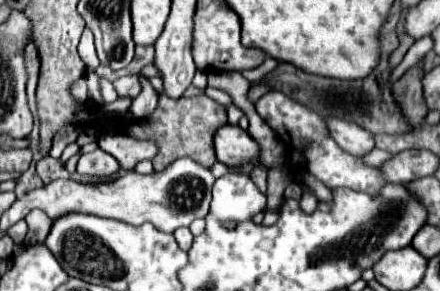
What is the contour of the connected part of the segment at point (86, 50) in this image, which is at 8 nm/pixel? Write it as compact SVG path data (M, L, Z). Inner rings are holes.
M88 28L84 30L84 34L80 38L78 54L80 54L80 58L82 58L82 62L86 64L88 70L96 70L96 66L100 64L98 56L96 56L96 50L94 50L94 36L92 36L92 32Z

